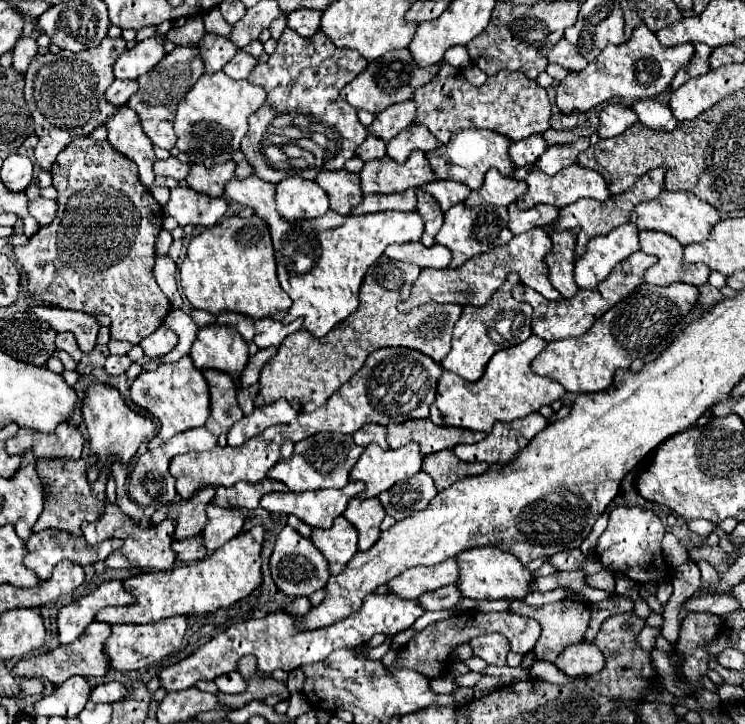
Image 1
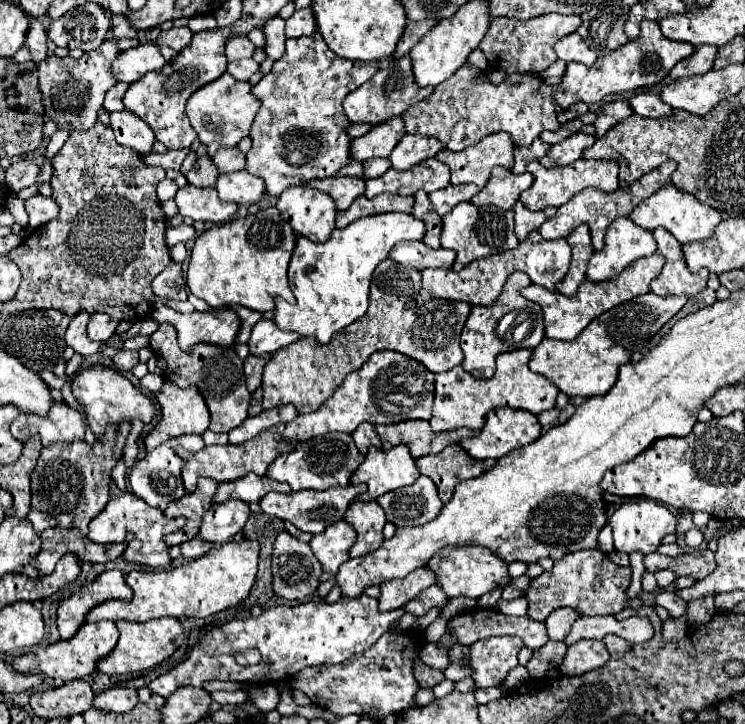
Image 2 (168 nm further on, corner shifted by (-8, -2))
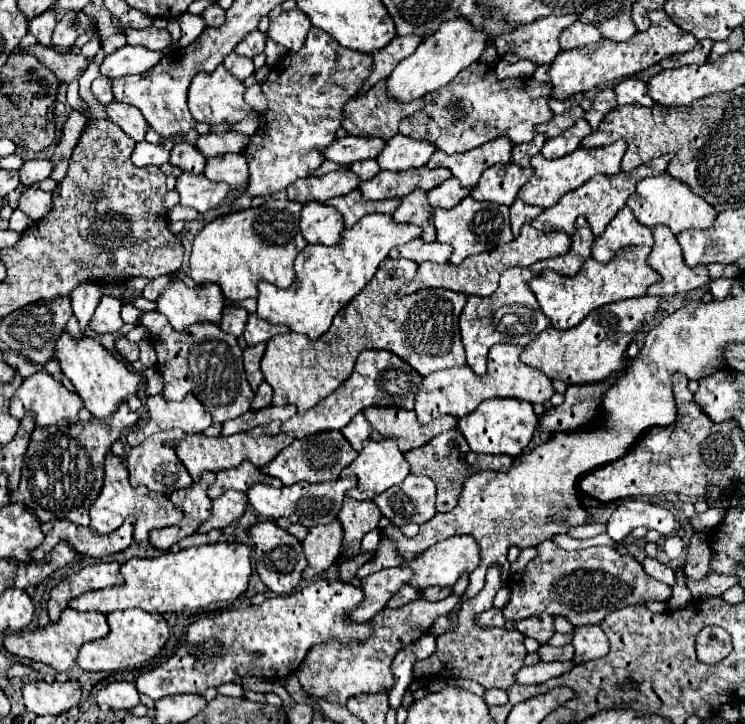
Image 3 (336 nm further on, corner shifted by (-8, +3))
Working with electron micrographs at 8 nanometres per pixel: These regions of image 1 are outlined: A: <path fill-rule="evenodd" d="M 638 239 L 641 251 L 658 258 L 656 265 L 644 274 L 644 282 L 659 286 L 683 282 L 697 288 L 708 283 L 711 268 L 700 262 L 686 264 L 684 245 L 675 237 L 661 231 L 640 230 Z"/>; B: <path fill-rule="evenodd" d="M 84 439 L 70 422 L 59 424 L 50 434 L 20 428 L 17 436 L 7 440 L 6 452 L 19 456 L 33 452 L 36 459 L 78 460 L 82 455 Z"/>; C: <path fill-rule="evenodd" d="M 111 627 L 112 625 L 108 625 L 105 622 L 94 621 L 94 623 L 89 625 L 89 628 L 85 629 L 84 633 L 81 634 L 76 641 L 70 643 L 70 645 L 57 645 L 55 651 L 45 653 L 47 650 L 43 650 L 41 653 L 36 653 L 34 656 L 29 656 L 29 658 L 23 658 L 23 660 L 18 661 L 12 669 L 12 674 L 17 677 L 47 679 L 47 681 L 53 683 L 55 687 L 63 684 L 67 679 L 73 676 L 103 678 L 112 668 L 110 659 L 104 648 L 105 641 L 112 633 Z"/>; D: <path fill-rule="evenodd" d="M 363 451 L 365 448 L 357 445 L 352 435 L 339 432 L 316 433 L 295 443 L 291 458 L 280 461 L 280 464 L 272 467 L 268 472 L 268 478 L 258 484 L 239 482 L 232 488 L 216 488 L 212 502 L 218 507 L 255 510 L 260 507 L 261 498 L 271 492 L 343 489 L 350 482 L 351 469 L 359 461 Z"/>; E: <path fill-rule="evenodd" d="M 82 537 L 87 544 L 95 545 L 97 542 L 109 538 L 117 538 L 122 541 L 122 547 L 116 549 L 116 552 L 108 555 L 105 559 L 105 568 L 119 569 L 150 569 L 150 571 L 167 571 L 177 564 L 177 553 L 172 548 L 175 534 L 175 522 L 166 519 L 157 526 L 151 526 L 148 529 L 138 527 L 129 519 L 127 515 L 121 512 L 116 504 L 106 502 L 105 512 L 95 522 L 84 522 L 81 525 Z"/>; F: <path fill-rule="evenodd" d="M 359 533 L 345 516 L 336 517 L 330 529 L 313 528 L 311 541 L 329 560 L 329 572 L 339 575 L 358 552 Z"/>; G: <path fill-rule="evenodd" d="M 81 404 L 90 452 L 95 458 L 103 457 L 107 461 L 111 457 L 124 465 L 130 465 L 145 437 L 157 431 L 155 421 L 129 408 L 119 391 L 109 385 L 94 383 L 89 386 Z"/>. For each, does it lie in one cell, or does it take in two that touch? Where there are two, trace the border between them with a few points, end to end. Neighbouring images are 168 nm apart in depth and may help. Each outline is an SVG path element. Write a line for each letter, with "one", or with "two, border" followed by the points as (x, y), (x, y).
A: one
B: one
C: one
D: two, border (268, 478), (280, 480), (290, 489)
E: one
F: one
G: one

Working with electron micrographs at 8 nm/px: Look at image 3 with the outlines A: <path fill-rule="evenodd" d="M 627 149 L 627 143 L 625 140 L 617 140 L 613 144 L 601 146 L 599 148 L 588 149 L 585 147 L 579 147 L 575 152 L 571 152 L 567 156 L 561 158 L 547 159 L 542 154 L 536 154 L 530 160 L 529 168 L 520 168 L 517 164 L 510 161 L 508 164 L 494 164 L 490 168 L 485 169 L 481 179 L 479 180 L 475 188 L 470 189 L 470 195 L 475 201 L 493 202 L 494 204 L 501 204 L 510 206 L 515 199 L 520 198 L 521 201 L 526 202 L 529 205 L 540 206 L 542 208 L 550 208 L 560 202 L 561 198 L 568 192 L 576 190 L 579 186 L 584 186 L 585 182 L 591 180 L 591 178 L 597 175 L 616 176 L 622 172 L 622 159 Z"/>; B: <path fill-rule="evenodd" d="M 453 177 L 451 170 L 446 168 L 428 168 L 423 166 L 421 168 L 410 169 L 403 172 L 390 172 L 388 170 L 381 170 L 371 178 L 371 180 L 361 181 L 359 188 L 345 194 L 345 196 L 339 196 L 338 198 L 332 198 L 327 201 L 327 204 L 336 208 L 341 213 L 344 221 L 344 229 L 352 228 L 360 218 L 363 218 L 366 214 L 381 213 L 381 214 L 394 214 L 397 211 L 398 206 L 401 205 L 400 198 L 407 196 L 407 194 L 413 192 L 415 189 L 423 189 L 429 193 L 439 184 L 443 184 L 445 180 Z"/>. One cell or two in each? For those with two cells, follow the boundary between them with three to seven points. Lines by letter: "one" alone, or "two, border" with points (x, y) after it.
A: two, border (530, 166), (533, 172), (518, 190), (518, 197)
B: two, border (359, 189), (360, 193), (370, 200), (380, 200), (387, 197), (399, 198)

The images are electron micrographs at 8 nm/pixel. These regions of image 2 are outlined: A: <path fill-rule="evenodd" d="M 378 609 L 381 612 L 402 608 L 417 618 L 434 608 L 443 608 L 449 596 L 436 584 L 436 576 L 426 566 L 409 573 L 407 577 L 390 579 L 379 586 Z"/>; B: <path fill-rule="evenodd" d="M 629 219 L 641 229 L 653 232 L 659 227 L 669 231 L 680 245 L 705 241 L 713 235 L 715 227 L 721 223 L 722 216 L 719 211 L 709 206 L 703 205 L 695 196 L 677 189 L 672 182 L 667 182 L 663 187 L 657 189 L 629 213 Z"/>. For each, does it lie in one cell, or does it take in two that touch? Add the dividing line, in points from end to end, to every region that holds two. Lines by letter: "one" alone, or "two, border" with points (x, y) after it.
A: two, border (435, 584), (433, 583), (421, 590), (401, 607)
B: one

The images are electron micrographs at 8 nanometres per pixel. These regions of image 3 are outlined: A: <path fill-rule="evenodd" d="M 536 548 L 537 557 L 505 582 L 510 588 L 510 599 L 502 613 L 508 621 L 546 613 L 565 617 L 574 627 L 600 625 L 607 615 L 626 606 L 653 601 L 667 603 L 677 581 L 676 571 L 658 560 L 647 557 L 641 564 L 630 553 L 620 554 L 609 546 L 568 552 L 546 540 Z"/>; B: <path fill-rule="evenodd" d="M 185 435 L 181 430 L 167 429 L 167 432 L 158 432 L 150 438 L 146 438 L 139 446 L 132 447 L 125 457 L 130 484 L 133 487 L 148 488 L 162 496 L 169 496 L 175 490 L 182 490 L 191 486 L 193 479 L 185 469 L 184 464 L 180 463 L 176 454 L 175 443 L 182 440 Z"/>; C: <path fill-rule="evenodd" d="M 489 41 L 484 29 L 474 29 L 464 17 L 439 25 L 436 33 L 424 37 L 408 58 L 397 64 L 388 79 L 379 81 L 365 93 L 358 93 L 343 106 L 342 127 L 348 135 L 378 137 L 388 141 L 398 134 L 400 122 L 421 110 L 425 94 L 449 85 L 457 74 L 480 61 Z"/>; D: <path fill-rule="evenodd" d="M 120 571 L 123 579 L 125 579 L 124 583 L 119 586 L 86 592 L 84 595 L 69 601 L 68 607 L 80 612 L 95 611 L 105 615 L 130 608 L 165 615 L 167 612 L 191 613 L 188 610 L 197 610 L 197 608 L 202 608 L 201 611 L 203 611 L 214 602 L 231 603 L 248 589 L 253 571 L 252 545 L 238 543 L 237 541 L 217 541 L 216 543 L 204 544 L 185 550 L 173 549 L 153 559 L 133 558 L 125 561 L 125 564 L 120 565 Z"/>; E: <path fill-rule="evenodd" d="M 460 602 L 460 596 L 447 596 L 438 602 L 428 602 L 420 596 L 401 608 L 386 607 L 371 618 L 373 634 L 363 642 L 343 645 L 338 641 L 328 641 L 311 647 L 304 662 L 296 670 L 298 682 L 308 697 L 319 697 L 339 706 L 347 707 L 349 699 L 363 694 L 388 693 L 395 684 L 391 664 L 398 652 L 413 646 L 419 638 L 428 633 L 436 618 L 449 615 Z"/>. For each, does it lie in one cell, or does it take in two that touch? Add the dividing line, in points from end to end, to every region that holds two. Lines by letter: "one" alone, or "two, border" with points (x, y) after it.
A: two, border (643, 564), (643, 570), (646, 573), (672, 586)
B: one
C: two, border (387, 79), (386, 90), (396, 99), (411, 101), (416, 97), (421, 98)
D: one
E: one

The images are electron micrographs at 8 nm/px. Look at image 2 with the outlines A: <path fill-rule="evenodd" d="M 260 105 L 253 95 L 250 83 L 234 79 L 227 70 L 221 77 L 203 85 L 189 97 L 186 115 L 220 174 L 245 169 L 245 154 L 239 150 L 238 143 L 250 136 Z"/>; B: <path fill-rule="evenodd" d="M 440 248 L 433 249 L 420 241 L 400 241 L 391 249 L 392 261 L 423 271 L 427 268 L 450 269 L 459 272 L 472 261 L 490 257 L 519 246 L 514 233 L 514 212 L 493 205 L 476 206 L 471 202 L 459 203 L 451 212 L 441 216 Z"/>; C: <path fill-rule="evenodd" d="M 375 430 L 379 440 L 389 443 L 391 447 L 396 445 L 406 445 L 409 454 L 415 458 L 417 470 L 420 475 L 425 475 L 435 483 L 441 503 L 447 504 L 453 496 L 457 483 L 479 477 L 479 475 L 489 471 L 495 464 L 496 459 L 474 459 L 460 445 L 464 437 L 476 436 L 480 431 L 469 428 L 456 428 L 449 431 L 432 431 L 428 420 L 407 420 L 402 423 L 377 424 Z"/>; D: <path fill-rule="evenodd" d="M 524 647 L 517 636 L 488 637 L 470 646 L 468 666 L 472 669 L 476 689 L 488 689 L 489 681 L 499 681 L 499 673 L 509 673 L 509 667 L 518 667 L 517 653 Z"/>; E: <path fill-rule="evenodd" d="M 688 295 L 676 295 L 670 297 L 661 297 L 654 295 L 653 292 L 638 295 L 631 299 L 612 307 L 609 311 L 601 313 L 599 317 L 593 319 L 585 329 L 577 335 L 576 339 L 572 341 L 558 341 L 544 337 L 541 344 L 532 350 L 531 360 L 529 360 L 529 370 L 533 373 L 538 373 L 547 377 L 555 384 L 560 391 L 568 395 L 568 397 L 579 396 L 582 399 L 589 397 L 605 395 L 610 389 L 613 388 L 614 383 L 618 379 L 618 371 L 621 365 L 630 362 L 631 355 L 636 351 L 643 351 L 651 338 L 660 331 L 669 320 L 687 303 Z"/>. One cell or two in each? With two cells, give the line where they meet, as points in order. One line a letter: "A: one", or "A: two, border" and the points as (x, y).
A: two, border (237, 146), (221, 146), (210, 156)
B: two, border (440, 248), (450, 248), (455, 253), (452, 267)
C: two, border (459, 444), (449, 444), (439, 452), (425, 454), (415, 459)
D: one
E: one

